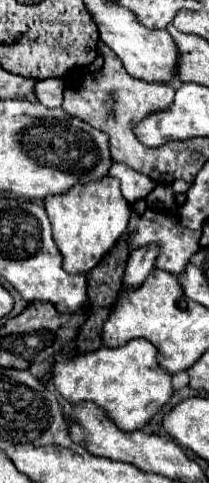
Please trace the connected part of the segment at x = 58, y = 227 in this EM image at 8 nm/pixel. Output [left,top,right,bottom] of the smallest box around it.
[44,176,132,274]

